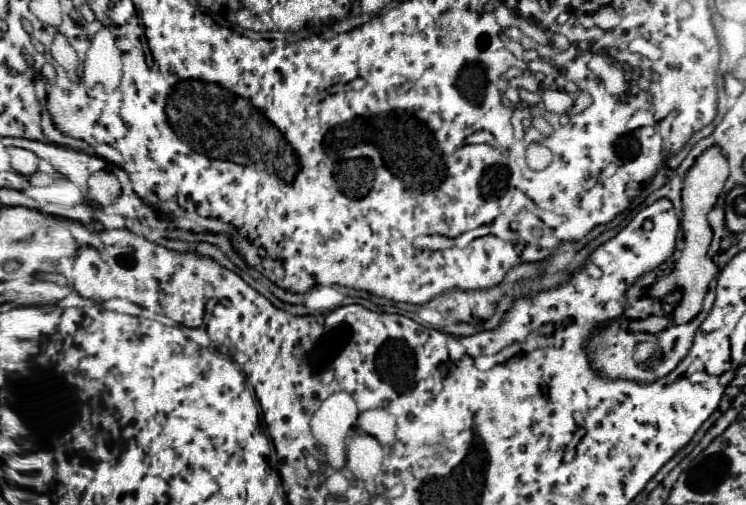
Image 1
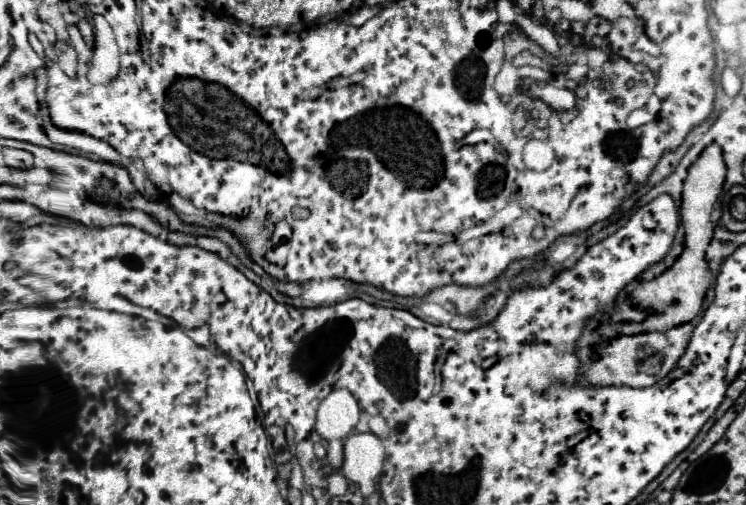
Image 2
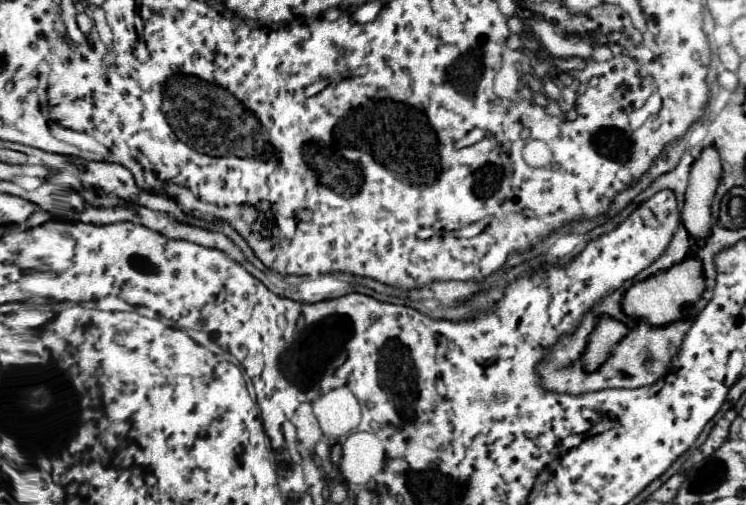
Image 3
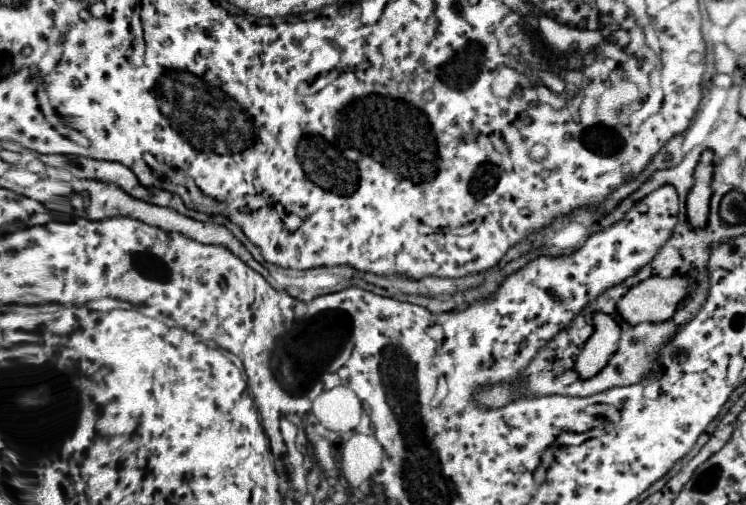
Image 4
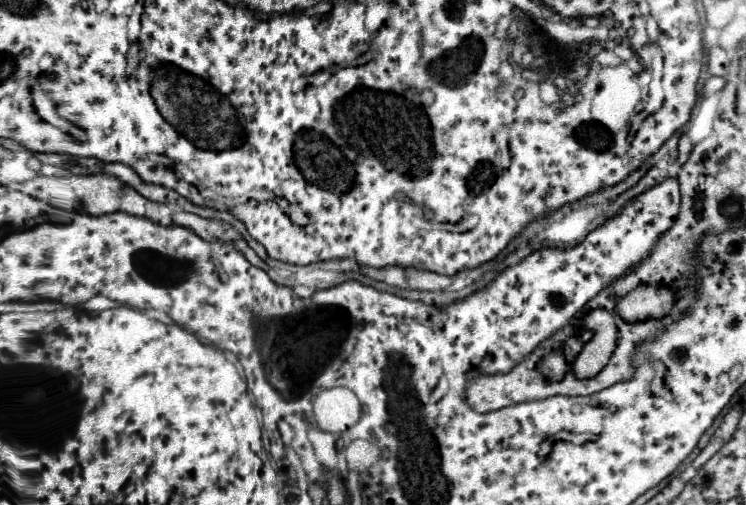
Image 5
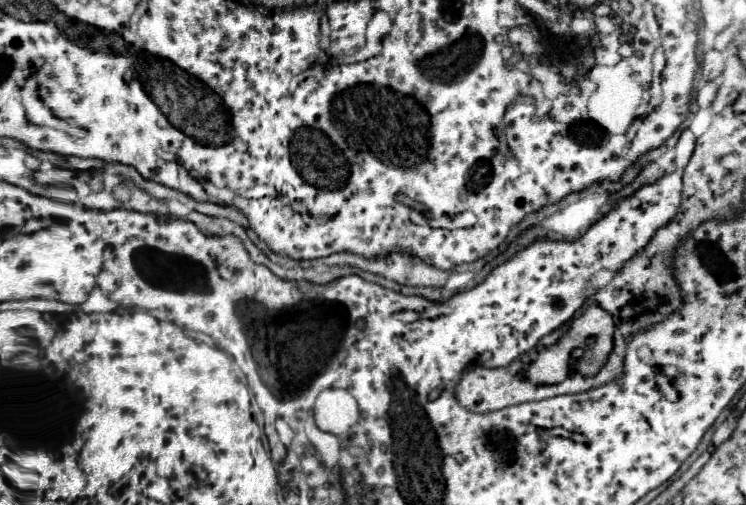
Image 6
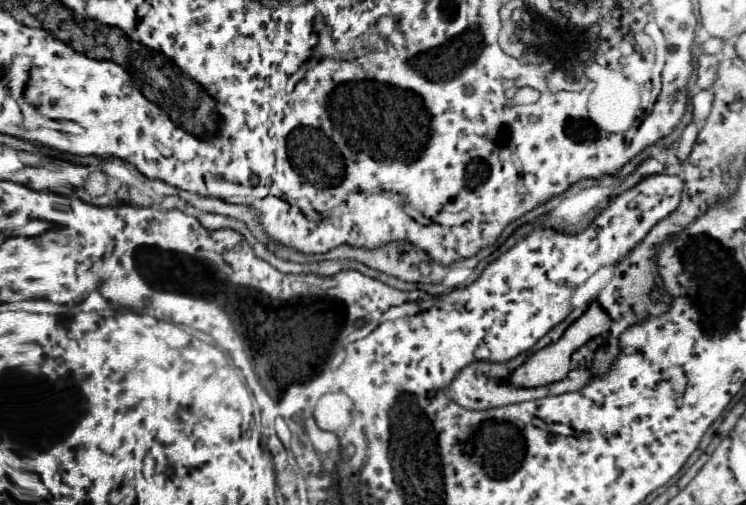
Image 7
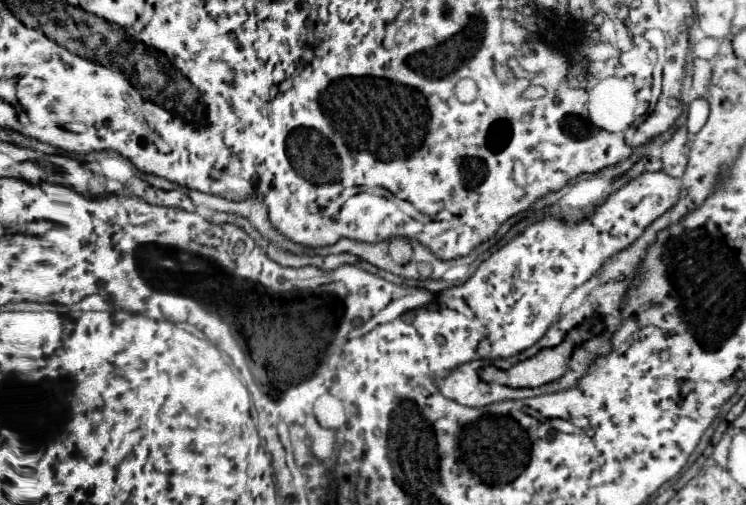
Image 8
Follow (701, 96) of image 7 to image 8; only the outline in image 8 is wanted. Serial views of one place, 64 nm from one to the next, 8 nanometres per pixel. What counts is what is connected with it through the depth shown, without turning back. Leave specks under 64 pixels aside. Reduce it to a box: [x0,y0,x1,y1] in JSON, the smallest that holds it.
[686,98,710,136]

